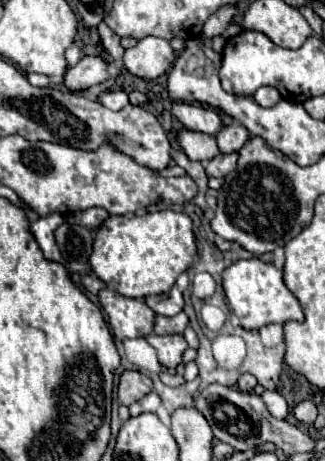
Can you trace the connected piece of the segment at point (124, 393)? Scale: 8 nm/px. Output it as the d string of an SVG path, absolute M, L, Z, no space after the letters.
M124 371L118 383L118 403L132 405L152 391L152 379L140 371Z

